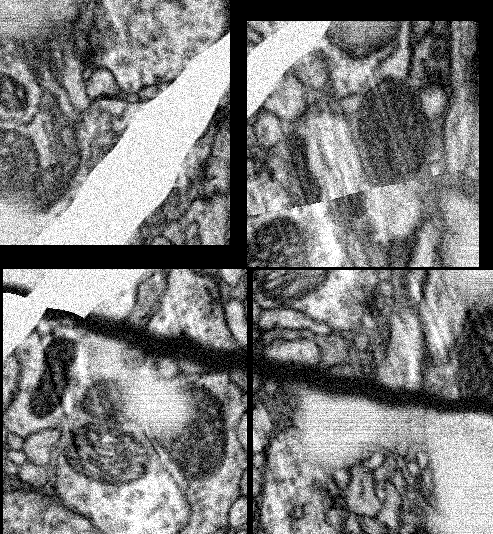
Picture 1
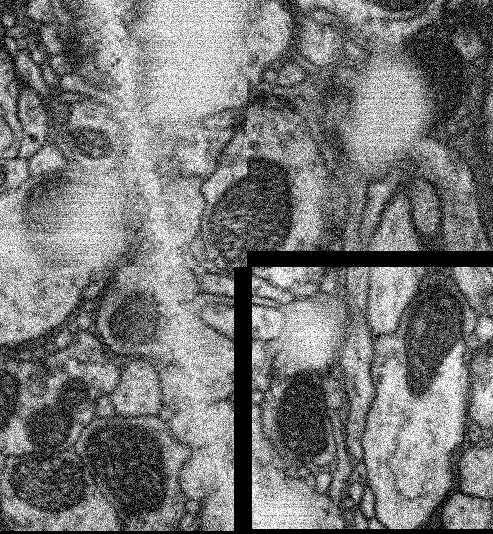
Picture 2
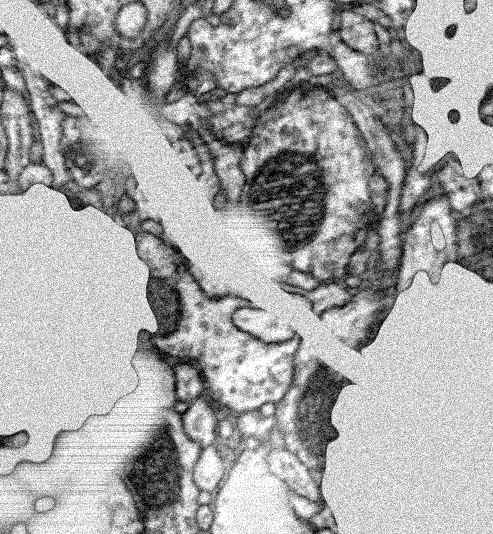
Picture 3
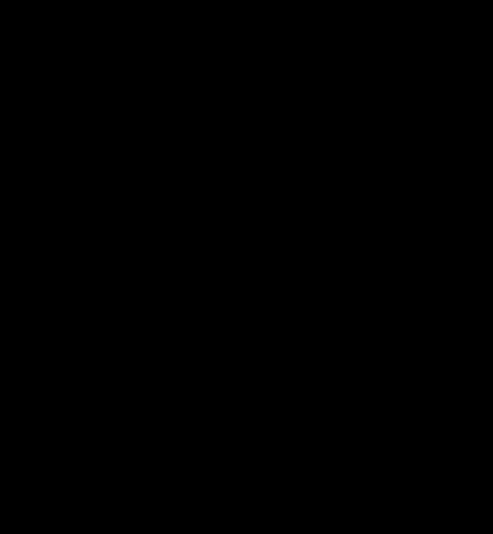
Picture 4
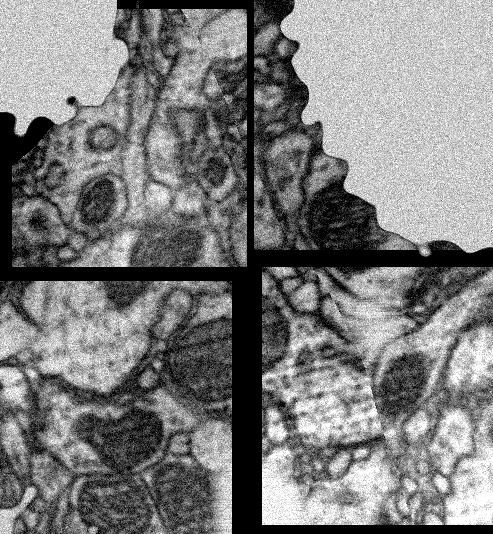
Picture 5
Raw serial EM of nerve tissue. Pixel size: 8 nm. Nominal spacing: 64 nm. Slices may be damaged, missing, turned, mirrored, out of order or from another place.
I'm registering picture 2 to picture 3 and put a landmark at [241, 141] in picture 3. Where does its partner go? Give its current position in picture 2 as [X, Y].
[204, 166]

